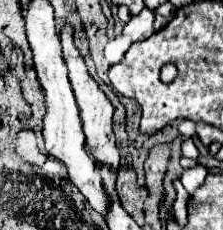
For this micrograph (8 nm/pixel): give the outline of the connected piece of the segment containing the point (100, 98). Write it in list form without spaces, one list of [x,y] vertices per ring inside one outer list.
[[[65,25],[59,33],[61,37],[61,45],[63,45],[63,59],[67,65],[67,73],[69,73],[69,81],[75,93],[75,101],[79,105],[79,117],[81,117],[81,127],[85,133],[85,149],[89,153],[89,157],[97,163],[97,165],[109,165],[113,169],[113,173],[117,173],[119,169],[119,149],[115,147],[115,135],[113,135],[113,123],[111,123],[111,115],[113,115],[113,107],[109,103],[109,99],[103,95],[103,91],[97,87],[97,83],[89,77],[85,61],[81,59],[77,47],[73,45],[73,33],[71,27]]]

